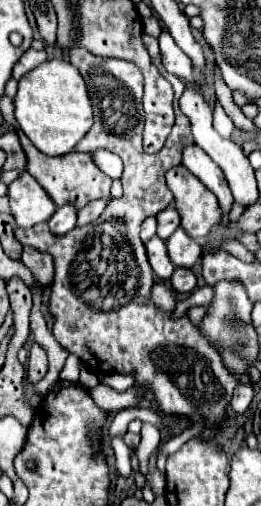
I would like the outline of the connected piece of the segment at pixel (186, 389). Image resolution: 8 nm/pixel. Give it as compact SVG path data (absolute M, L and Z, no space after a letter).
M84 47L70 49L70 63L80 69L94 107L94 125L78 143L78 151L104 147L116 153L124 161L124 195L112 199L90 227L76 227L68 235L54 235L46 223L30 229L16 227L16 237L22 245L52 253L56 259L56 279L48 299L48 311L54 317L52 335L94 373L132 371L136 383L146 385L154 393L154 401L162 413L184 417L190 423L202 421L206 429L214 429L216 423L226 419L226 407L238 381L226 371L218 351L206 343L186 314L174 319L170 312L152 303L150 287L154 287L154 271L140 239L142 221L160 213L172 201L172 191L164 179L166 171L180 165L182 149L194 143L190 121L178 107L186 85L176 79L176 123L166 145L156 155L146 155L142 151L144 109L140 69L130 61L96 57Z

